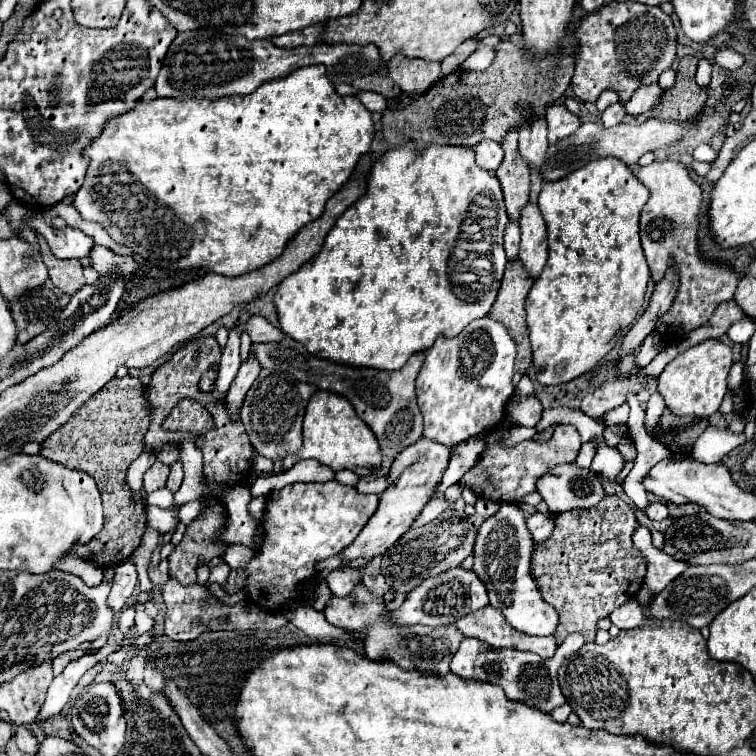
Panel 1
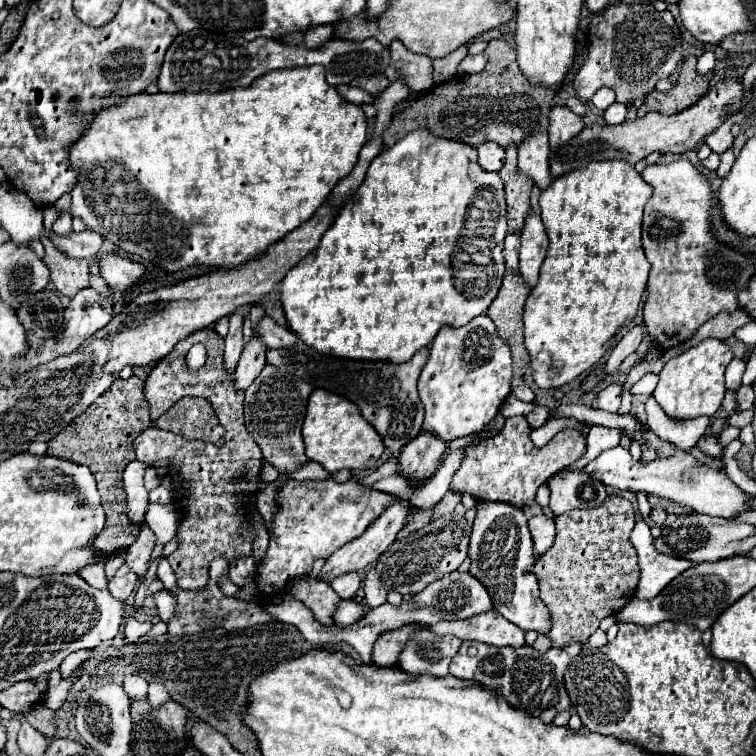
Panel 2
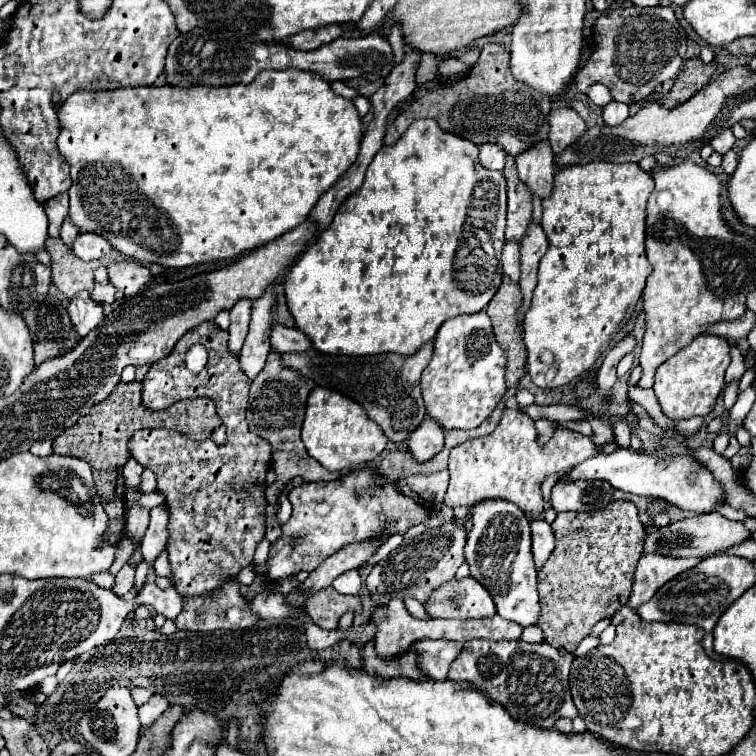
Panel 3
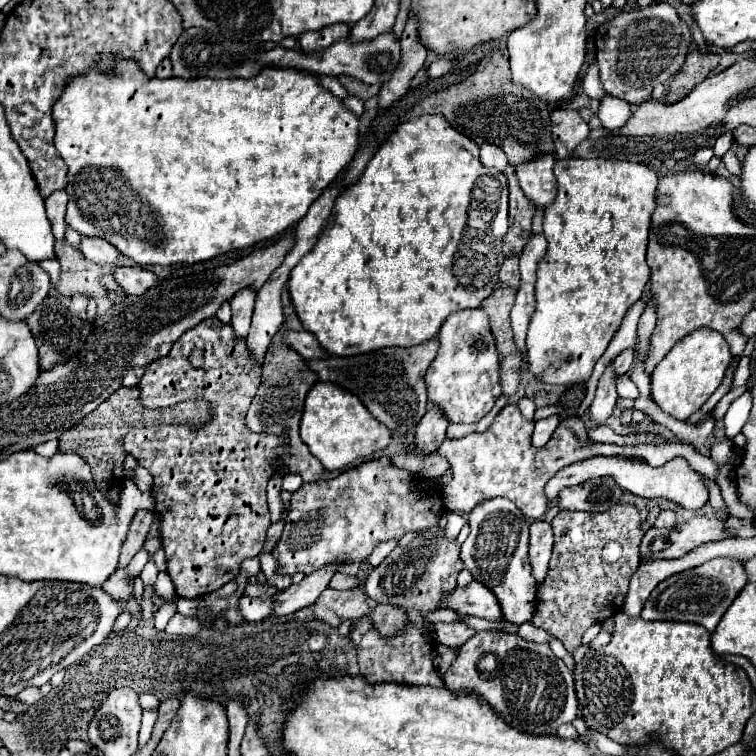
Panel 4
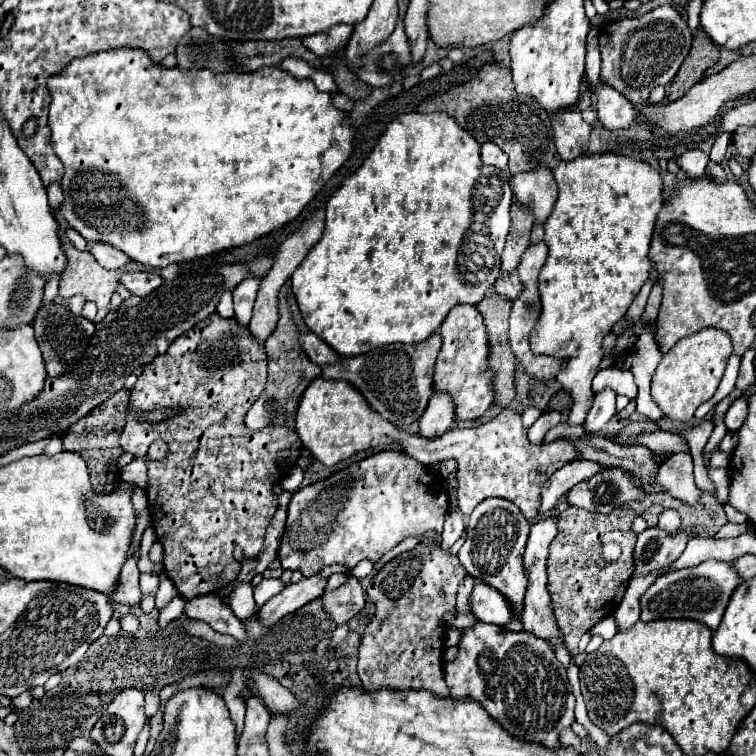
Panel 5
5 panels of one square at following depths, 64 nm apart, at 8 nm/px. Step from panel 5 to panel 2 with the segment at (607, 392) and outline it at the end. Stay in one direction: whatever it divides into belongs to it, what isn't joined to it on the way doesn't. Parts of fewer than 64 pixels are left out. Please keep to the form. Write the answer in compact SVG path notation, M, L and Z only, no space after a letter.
M638 324L638 326L630 328L630 330L622 336L622 340L618 342L618 346L612 350L612 354L610 354L608 362L606 362L604 372L606 372L606 374L614 374L616 368L624 362L624 358L638 350L638 346L640 346L642 340L644 340L644 324Z

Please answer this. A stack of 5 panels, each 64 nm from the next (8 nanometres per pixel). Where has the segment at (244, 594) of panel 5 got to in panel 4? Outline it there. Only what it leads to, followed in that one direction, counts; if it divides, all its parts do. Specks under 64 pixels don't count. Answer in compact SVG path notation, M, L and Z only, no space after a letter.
M242 596L240 598L240 614L248 620L248 622L260 622L272 616L272 598L248 598Z

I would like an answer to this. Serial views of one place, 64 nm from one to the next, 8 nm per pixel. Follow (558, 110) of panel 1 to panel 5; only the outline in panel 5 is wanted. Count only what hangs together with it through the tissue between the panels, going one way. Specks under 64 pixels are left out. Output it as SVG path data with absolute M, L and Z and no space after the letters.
M560 110L552 116L552 130L554 130L554 142L556 150L562 160L572 160L582 154L584 146L588 144L592 126L584 122L580 110Z

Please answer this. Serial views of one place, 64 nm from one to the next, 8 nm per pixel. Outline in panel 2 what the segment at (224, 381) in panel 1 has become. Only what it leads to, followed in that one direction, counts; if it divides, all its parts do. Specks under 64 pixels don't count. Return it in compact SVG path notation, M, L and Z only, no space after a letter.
M236 312L230 316L230 332L226 336L226 348L224 348L224 368L228 374L236 370L242 352L242 322L244 322L244 314Z

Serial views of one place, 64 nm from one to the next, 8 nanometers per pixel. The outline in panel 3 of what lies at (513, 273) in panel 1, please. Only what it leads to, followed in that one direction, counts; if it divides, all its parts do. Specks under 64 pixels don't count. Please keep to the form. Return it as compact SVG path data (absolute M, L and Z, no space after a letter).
M504 278L496 296L486 306L486 314L492 320L496 340L508 356L508 372L506 372L508 386L514 386L522 378L526 366L526 346L522 342L520 320L516 314L516 310L520 310L520 302L522 302L520 284L510 282L510 278Z

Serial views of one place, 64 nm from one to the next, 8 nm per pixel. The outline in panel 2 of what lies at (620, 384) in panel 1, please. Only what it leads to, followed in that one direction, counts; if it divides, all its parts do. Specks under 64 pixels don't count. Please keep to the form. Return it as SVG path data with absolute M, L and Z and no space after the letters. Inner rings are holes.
M646 374L642 380L638 380L630 392L632 394L652 394L654 388L656 388L656 382L658 382L658 376L656 374ZM615 383L606 386L604 390L600 390L600 392L594 396L594 400L592 400L590 408L602 409L608 412L616 413L621 405L623 389L623 385Z

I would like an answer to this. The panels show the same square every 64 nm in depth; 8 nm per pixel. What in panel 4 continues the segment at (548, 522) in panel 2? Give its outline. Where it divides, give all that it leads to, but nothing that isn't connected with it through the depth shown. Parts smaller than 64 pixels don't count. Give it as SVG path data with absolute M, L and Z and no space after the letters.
M534 520L530 524L530 562L536 582L540 584L548 572L548 560L552 556L554 546L554 534L552 526L544 520Z

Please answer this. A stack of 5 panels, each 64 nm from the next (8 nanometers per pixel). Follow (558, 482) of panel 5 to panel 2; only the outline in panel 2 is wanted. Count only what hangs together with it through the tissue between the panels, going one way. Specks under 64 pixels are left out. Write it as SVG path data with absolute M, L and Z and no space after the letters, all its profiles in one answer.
M616 446L616 448L604 450L598 458L594 458L586 466L586 470L592 478L598 478L604 484L616 486L620 490L630 490L630 492L642 490L646 494L668 498L676 504L690 506L690 508L694 508L694 512L700 512L700 514L710 514L710 516L720 516L720 518L736 518L742 512L754 510L748 494L744 494L728 478L728 474L724 470L702 464L688 452L674 452L668 458L660 458L650 464L642 464L638 460L632 462L630 452L624 450L622 446Z

